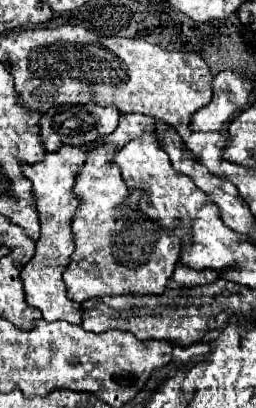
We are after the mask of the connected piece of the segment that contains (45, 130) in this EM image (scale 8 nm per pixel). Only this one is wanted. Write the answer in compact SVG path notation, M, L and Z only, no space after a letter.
M94 102L88 104L66 104L50 108L40 120L40 136L44 138L44 146L48 152L56 152L62 146L84 146L86 142L94 142L112 134L118 126L120 112L114 106L98 106Z

